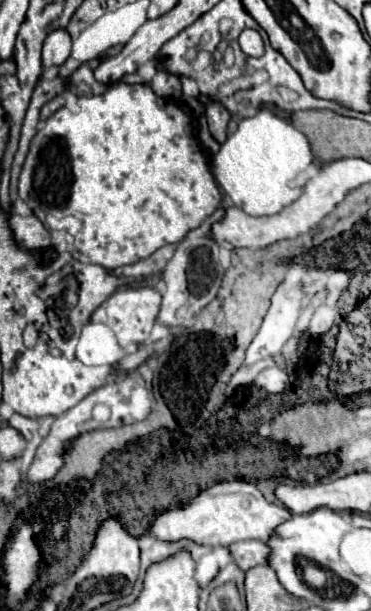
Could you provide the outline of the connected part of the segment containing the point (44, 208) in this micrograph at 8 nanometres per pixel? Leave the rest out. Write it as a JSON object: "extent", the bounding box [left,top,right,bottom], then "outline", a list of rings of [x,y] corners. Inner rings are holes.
{"extent":[19,84,223,268],"outline":[[[115,84],[101,96],[83,96],[79,98],[79,110],[71,112],[67,108],[57,110],[49,120],[45,120],[43,128],[37,130],[35,138],[31,140],[29,154],[25,158],[21,176],[19,176],[19,198],[33,210],[33,214],[43,222],[47,214],[53,214],[57,218],[63,216],[75,216],[81,220],[83,228],[75,236],[69,236],[69,240],[75,242],[75,252],[71,256],[83,264],[99,264],[105,268],[119,268],[125,264],[135,264],[143,258],[149,258],[157,248],[165,244],[177,244],[189,230],[197,228],[209,214],[213,214],[223,202],[221,202],[221,190],[217,188],[217,182],[209,170],[209,164],[201,152],[197,128],[191,116],[187,116],[179,104],[173,100],[159,98],[149,86],[143,84]]]}

